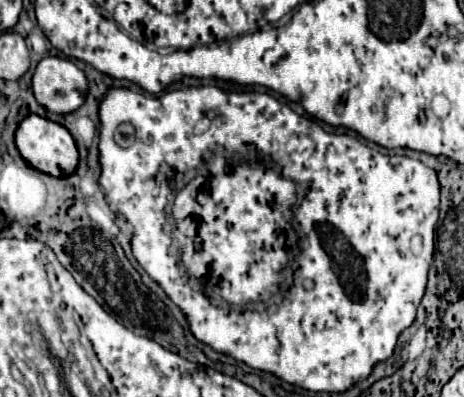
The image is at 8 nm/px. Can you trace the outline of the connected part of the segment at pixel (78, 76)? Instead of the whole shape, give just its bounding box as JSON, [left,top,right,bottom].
[33,56,87,114]

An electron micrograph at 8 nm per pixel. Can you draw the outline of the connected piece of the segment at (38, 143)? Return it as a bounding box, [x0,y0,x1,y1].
[15,114,79,178]

